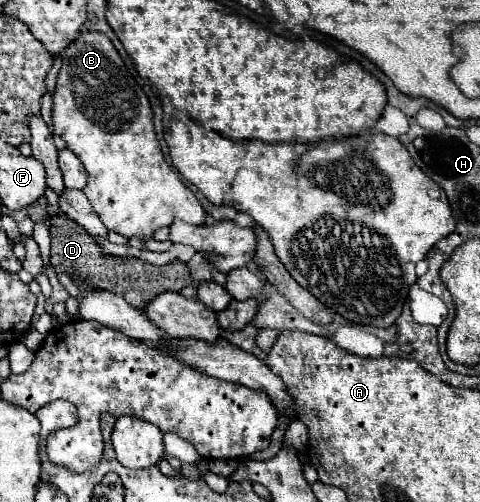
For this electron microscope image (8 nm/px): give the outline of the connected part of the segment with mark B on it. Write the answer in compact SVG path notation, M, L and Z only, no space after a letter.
M82 31L62 55L62 69L56 79L56 91L52 95L52 127L60 135L68 149L78 155L88 171L88 183L82 189L102 223L124 237L146 237L160 227L168 227L172 219L182 219L190 225L204 223L206 213L196 195L180 181L180 177L168 167L160 143L154 131L154 115L150 101L132 73L126 69L120 53L112 41L98 31Z

